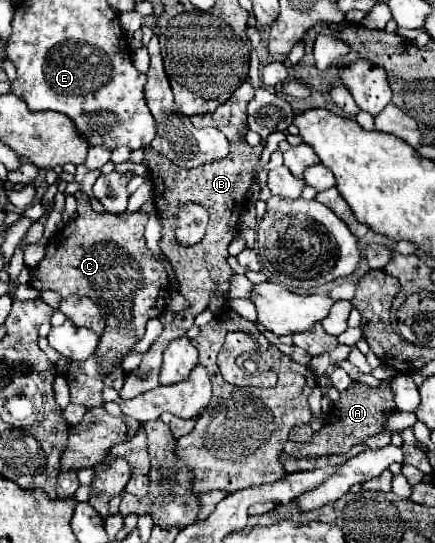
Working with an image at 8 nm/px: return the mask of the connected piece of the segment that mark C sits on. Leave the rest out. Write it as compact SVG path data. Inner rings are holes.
M83 192L75 194L77 198L77 216L65 224L63 230L55 232L49 238L49 244L45 248L45 258L39 262L39 268L31 270L31 286L37 290L53 290L57 294L71 296L89 296L101 310L101 316L105 318L105 332L101 336L101 342L97 346L97 354L101 356L103 368L111 368L115 360L121 360L133 346L139 342L145 334L145 324L159 316L165 308L167 298L167 270L151 256L149 248L145 246L145 224L147 214L145 212L133 212L133 214L95 214L89 206L89 196Z

